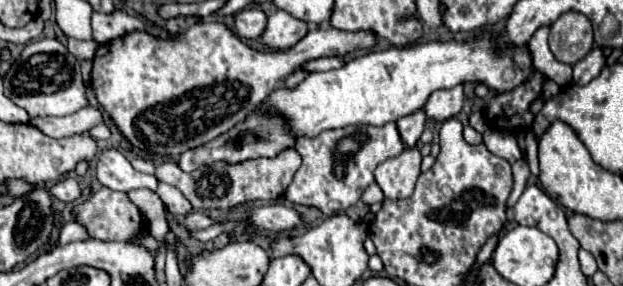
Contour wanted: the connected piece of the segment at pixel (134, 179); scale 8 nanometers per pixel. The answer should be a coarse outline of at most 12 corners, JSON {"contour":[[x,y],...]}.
{"contour":[[115,148],[97,160],[97,180],[129,192],[157,190],[153,174],[137,172]]}

